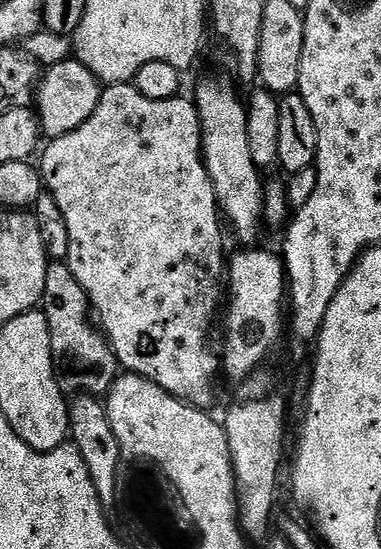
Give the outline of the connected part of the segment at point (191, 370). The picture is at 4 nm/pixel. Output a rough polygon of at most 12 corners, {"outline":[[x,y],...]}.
{"outline":[[191,99],[39,157],[125,373],[208,406],[222,213]]}

